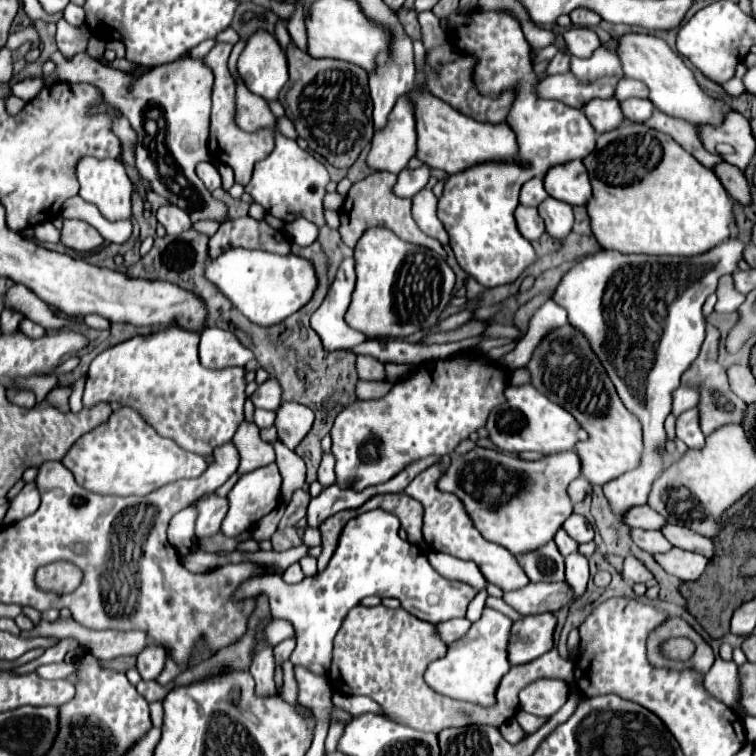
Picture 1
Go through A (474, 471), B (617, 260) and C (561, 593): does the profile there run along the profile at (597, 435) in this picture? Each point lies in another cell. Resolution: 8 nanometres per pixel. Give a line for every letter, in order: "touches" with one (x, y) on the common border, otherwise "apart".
A: touches (580, 461)
B: touches (618, 396)
C: apart

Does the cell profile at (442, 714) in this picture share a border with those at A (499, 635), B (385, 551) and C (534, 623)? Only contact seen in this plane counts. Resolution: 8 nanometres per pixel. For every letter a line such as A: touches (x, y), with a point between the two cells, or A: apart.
A: touches (456, 699)
B: touches (416, 616)
C: touches (534, 659)

